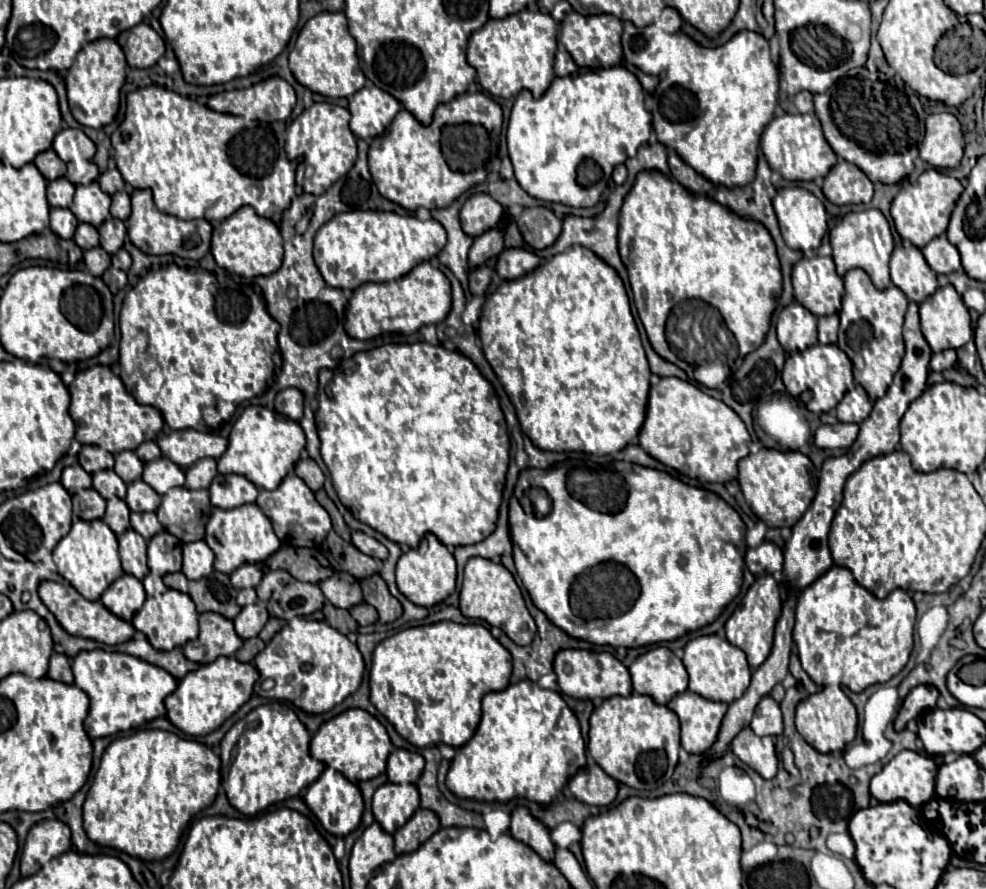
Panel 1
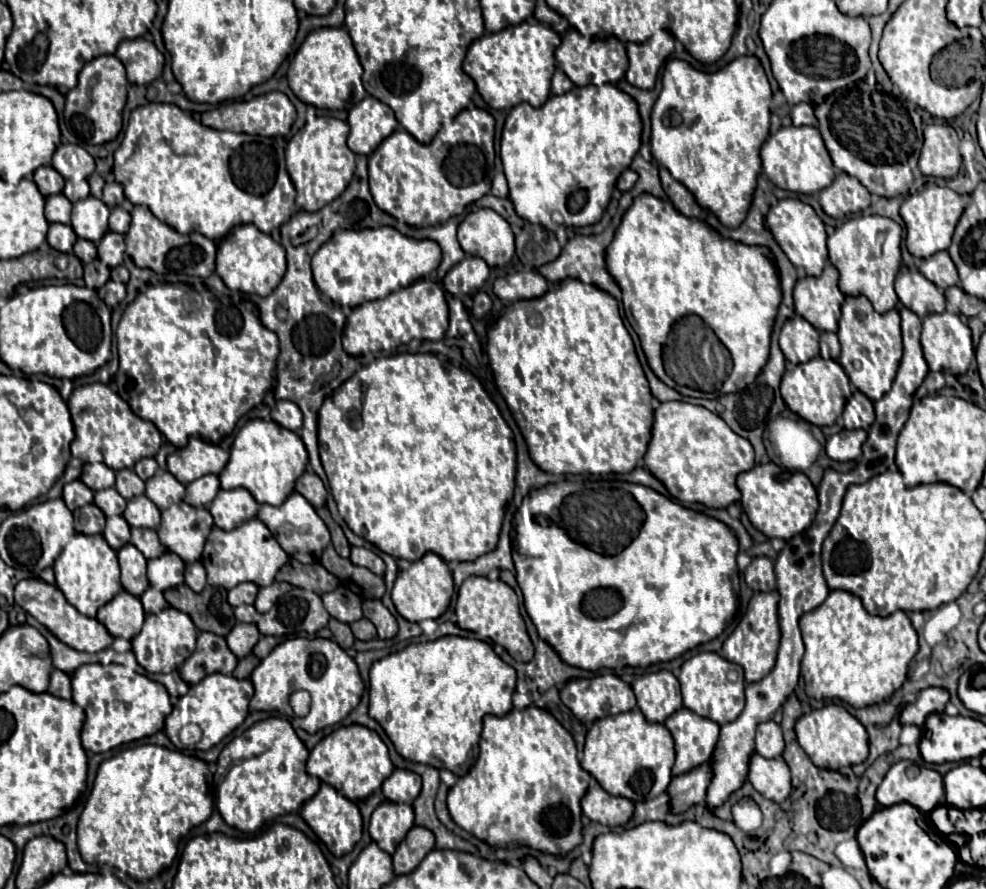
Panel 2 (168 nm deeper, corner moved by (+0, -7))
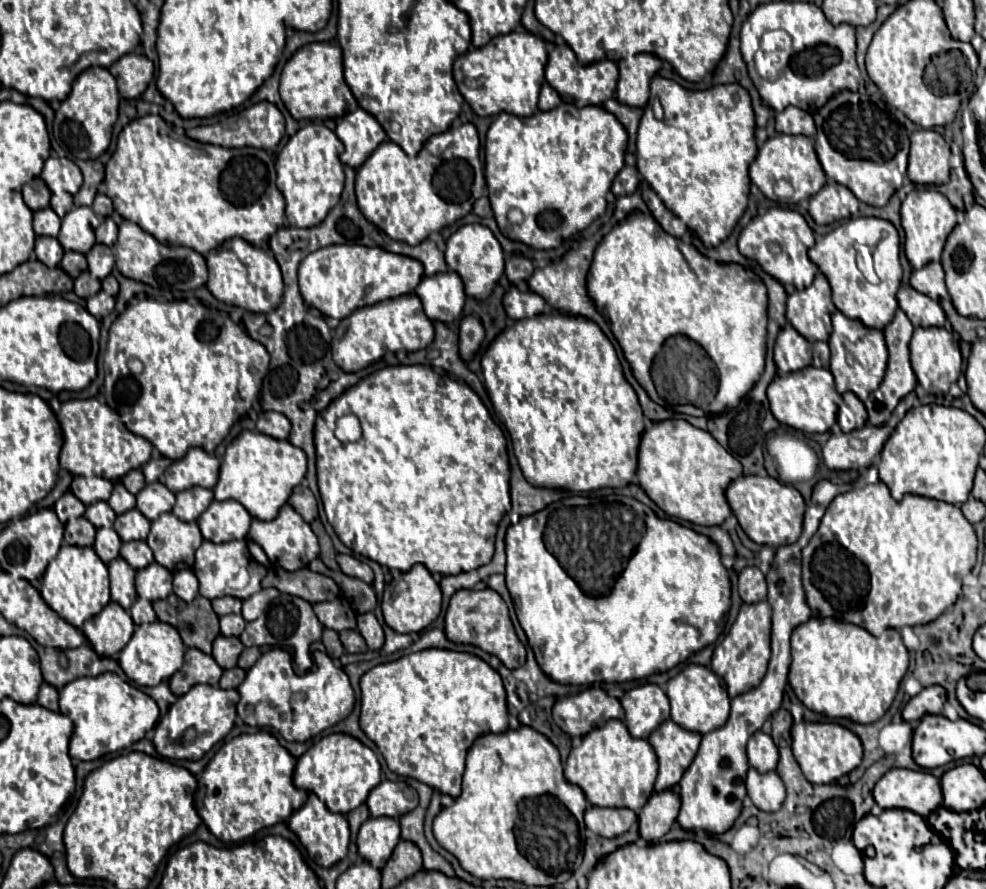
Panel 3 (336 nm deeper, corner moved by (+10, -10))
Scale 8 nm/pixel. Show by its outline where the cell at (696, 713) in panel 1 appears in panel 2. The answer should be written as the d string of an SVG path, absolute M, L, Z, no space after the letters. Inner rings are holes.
M680 708L678 712L674 712L664 722L664 726L670 730L674 738L676 750L676 762L672 766L674 776L680 776L704 764L710 758L720 734L720 726L716 722L698 716L688 708Z

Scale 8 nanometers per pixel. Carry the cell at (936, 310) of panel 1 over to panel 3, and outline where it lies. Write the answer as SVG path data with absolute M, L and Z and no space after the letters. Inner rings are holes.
M918 327L910 341L910 361L916 373L918 383L930 393L946 393L952 383L960 377L963 369L963 358L960 345L954 339L954 333L944 327Z

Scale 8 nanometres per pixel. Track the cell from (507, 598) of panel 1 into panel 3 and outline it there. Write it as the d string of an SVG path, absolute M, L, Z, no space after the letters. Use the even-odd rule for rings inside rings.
M486 587L482 591L472 591L472 589L456 591L446 611L444 633L454 643L470 643L496 655L508 669L518 669L522 667L522 663L526 663L526 649L514 631L508 607L494 589Z

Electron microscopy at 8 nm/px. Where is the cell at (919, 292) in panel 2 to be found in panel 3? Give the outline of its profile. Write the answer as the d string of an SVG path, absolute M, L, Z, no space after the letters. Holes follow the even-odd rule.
M902 285L898 289L898 305L906 313L906 317L912 321L914 327L944 327L946 315L942 307L930 299L928 295L918 293L910 285Z

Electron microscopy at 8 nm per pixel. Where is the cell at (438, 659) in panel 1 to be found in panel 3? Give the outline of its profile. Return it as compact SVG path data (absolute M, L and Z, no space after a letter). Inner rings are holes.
M424 649L382 663L366 671L360 679L362 713L360 727L374 741L388 767L404 777L414 777L450 797L460 795L466 753L472 741L484 733L508 729L508 707L502 677L480 657L466 651Z

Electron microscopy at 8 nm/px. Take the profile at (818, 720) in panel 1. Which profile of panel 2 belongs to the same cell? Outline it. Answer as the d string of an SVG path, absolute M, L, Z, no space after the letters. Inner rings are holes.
M830 704L820 710L812 710L810 714L798 718L796 736L798 736L798 742L804 748L804 752L814 762L814 766L824 768L824 770L848 768L854 764L862 764L868 758L866 728L838 704Z

